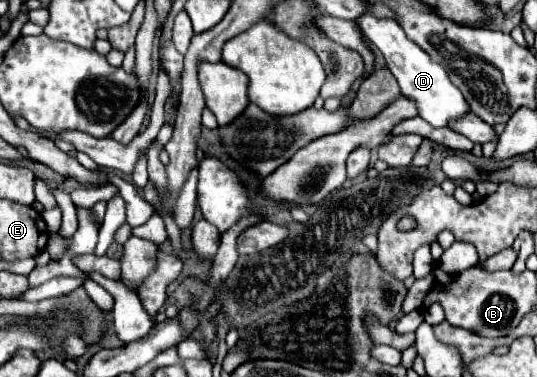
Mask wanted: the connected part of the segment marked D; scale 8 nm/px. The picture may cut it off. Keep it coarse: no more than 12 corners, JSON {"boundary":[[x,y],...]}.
{"boundary":[[360,16],[400,94],[450,128],[470,112],[446,70],[394,20]]}

